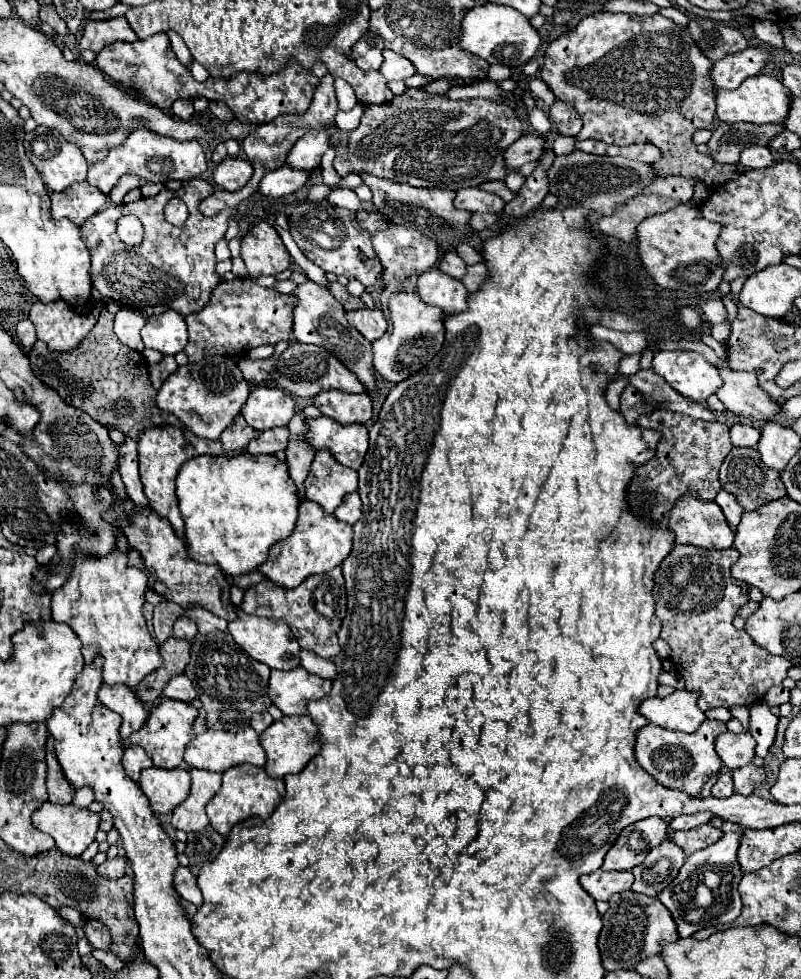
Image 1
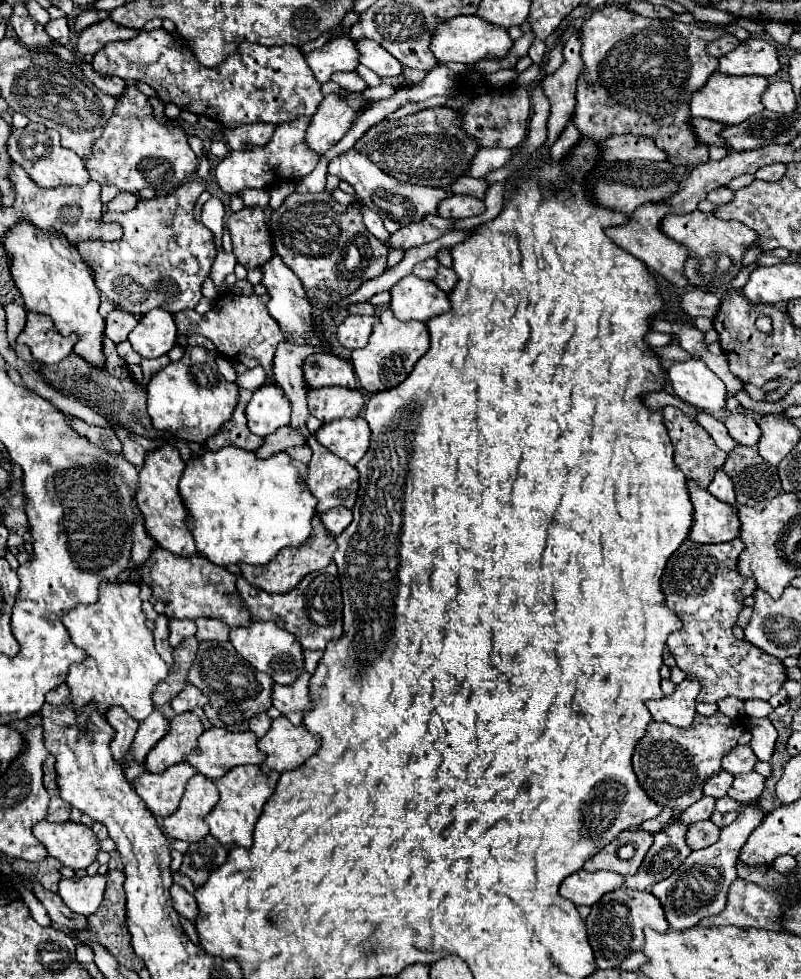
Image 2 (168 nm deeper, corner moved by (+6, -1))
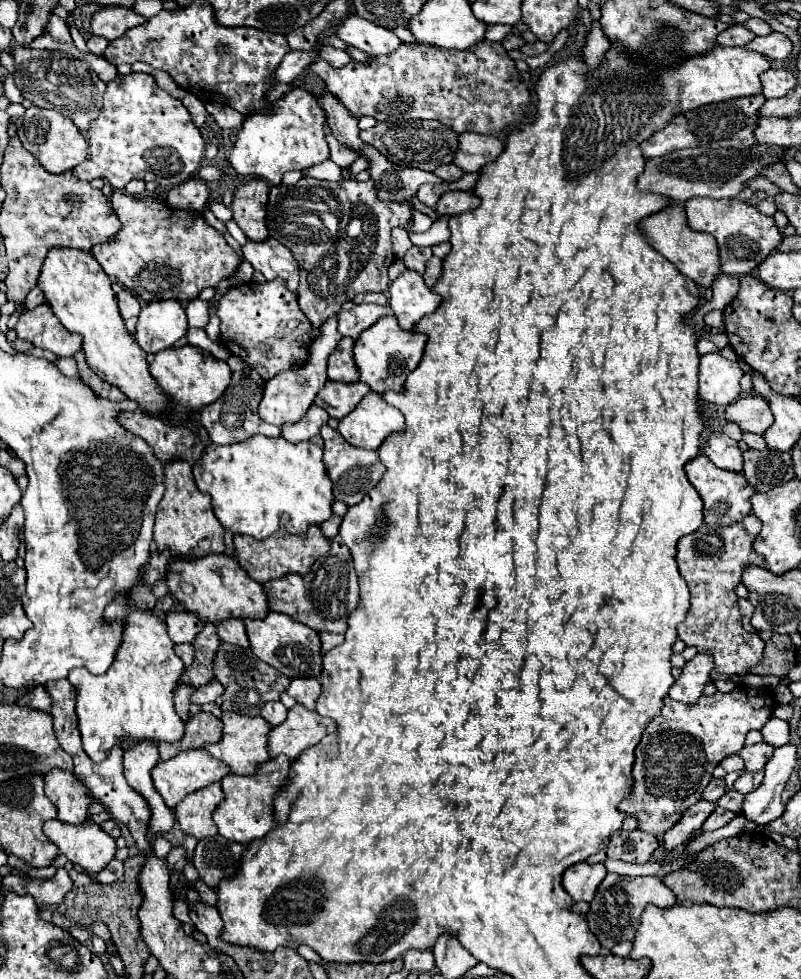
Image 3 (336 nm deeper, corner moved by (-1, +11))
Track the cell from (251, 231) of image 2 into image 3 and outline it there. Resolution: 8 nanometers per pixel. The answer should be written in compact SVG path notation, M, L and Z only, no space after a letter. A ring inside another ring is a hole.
M248 180L234 192L234 202L232 202L234 222L252 242L262 242L268 238L268 228L266 228L268 190L270 186L266 180Z

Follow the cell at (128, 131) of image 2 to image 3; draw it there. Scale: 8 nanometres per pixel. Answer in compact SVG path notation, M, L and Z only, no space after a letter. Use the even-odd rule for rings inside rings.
M142 72L116 76L116 80L108 82L102 114L92 122L86 136L90 156L72 168L72 174L86 182L102 178L116 190L124 190L134 178L156 182L160 188L178 186L200 168L204 156L204 140L190 112L180 100L164 92L154 76Z

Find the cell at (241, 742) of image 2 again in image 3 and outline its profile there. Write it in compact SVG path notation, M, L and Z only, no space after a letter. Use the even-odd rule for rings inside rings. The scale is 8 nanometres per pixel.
M222 712L220 716L224 728L222 728L222 738L216 744L206 744L204 748L218 758L222 764L226 764L234 774L252 774L256 764L268 760L268 732L270 724L262 720L260 716L244 716L236 712Z

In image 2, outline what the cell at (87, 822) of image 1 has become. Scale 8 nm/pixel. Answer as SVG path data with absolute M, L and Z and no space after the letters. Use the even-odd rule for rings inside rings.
M43 820L33 826L33 834L47 848L49 856L57 858L71 870L87 868L97 860L97 854L101 850L93 830L75 822L49 824Z

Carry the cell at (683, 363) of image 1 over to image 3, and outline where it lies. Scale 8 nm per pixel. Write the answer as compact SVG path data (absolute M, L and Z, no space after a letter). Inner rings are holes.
M714 352L704 354L700 356L698 396L706 402L728 406L740 396L740 378L742 368L738 362L730 362Z

